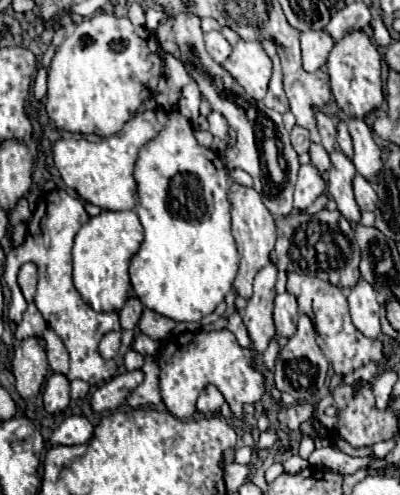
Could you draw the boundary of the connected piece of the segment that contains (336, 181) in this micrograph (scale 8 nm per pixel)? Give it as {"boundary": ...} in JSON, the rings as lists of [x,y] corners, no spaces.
{"boundary":[[[339,149],[331,151],[329,157],[331,157],[331,169],[327,171],[329,195],[335,199],[337,209],[347,221],[359,221],[361,213],[353,199],[353,189],[351,189],[351,181],[355,177],[355,165]]]}

